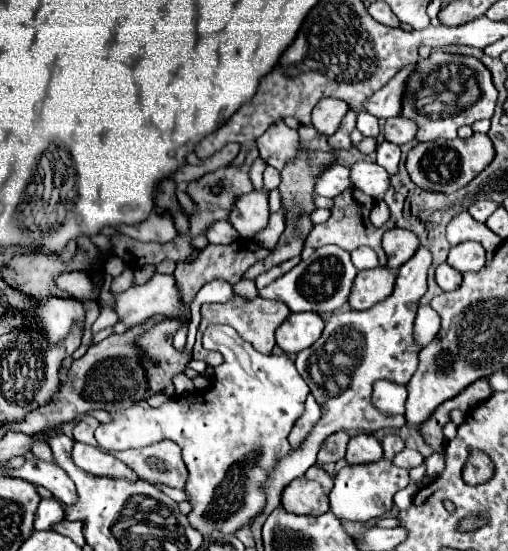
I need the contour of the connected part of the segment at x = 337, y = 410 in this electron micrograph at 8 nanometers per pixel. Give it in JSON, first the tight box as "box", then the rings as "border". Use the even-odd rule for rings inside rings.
{"box":[265,248,431,514],"border":[[[419,248],[417,254],[397,270],[395,290],[383,302],[377,302],[373,308],[363,312],[337,312],[333,314],[321,338],[307,350],[297,354],[297,370],[311,388],[317,404],[321,404],[321,420],[315,424],[307,440],[299,450],[291,450],[289,456],[277,462],[275,470],[267,482],[267,506],[265,514],[273,512],[281,504],[281,490],[295,478],[303,476],[307,468],[315,464],[321,442],[339,430],[367,430],[375,432],[385,426],[401,428],[405,424],[403,416],[383,416],[377,414],[371,406],[371,388],[379,378],[389,378],[401,384],[407,384],[413,376],[419,360],[417,348],[411,342],[413,320],[419,308],[421,296],[427,292],[427,272],[431,266],[431,252]]]}

